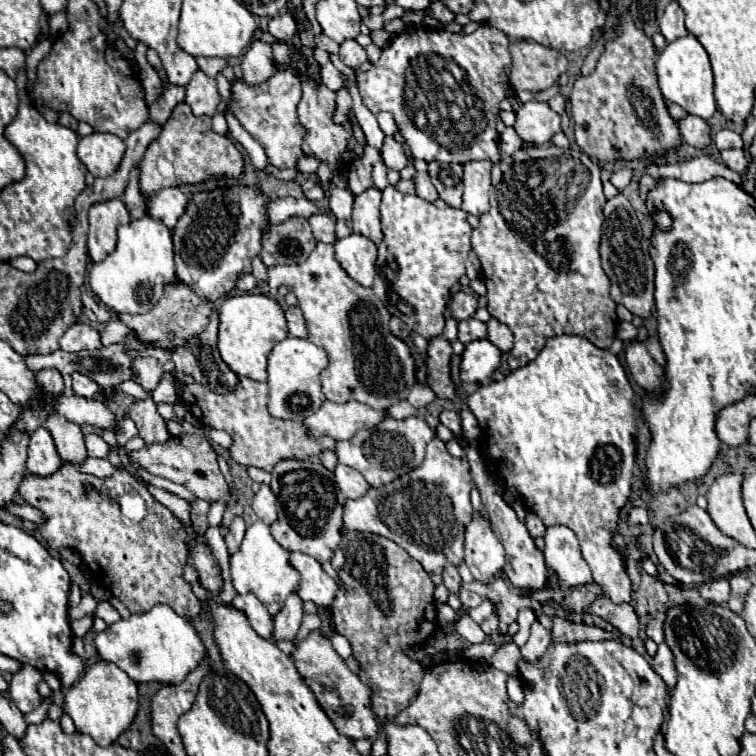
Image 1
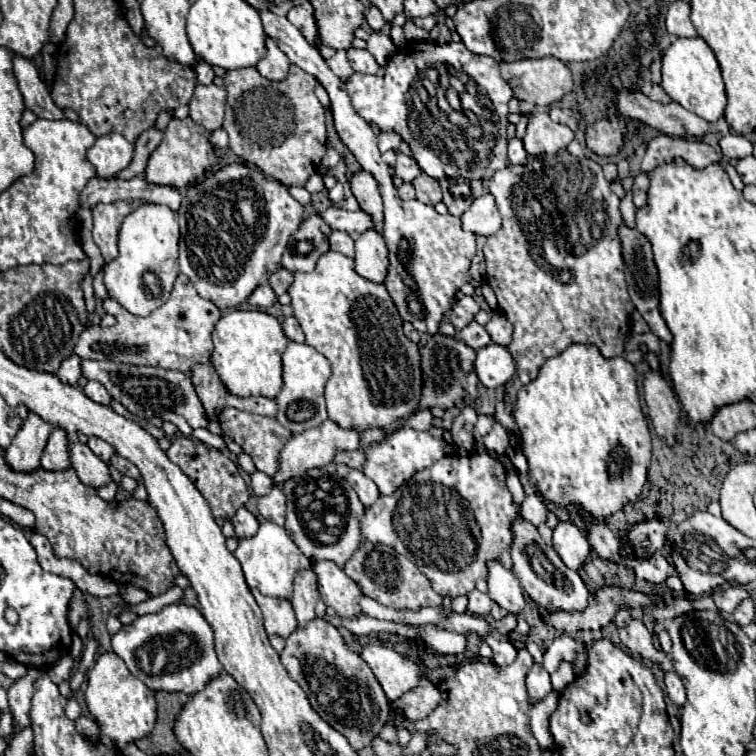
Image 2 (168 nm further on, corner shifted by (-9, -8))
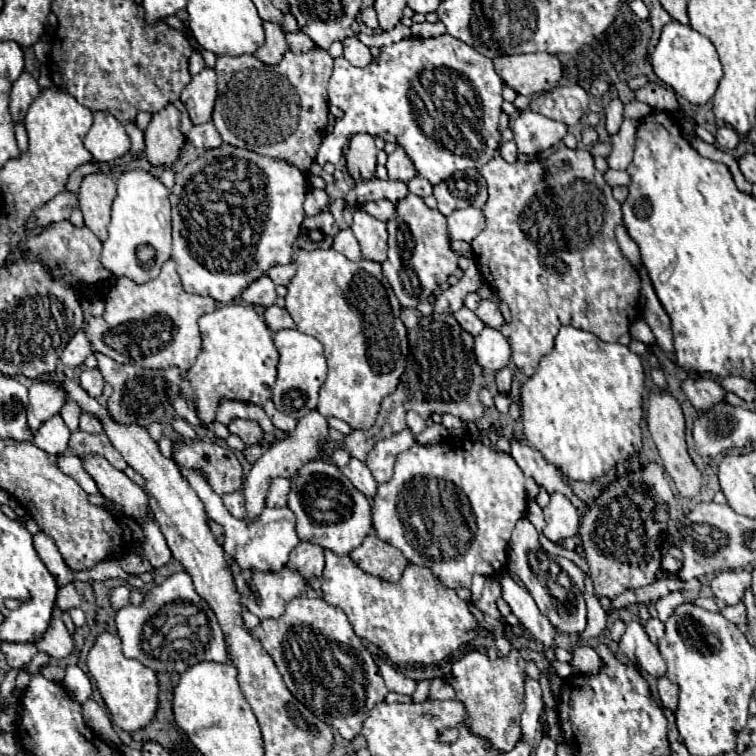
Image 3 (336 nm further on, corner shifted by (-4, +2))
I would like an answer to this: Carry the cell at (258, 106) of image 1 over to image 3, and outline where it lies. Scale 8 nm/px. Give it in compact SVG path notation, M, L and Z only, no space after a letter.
M313 47L301 55L287 51L283 61L273 67L263 65L253 55L219 55L215 65L219 93L213 111L213 125L225 143L259 155L285 159L305 173L325 137L329 113L327 83L331 71L333 57L321 47Z

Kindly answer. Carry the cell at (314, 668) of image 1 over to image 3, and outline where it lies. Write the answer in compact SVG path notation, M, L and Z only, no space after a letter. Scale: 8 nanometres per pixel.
M321 597L291 599L283 617L263 619L251 635L273 657L295 699L347 741L361 733L361 721L365 721L369 709L389 693L373 655L355 635L347 615Z

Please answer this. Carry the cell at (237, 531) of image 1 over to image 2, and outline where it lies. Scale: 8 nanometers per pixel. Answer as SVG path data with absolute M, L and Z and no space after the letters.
M240 507L236 511L236 515L232 517L232 523L234 523L234 529L236 529L236 539L250 539L252 535L256 535L258 531L258 519L246 509L246 507Z

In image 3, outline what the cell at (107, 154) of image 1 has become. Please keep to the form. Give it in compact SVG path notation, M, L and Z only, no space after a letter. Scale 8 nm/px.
M107 111L95 113L93 125L83 143L97 161L113 161L131 149L125 127Z

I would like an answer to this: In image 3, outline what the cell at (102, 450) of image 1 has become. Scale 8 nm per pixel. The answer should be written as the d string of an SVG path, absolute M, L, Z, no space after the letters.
M81 411L79 427L81 427L83 431L87 431L87 433L101 433L101 431L103 431L103 427L101 427L101 421L99 421L95 415L87 413L87 411Z

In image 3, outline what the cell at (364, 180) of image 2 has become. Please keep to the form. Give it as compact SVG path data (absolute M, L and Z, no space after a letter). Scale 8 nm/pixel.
M357 133L349 141L347 153L347 169L355 181L375 177L375 163L377 163L377 149L375 141L367 133Z

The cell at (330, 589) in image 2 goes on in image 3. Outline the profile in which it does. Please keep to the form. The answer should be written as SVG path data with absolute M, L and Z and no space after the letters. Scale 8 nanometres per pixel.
M327 549L321 591L329 605L337 605L345 611L357 637L377 645L385 657L399 667L449 659L461 645L481 633L481 625L469 611L469 603L459 599L453 589L445 587L439 577L423 565L407 563L401 579L389 583L359 569L351 557L339 557Z

